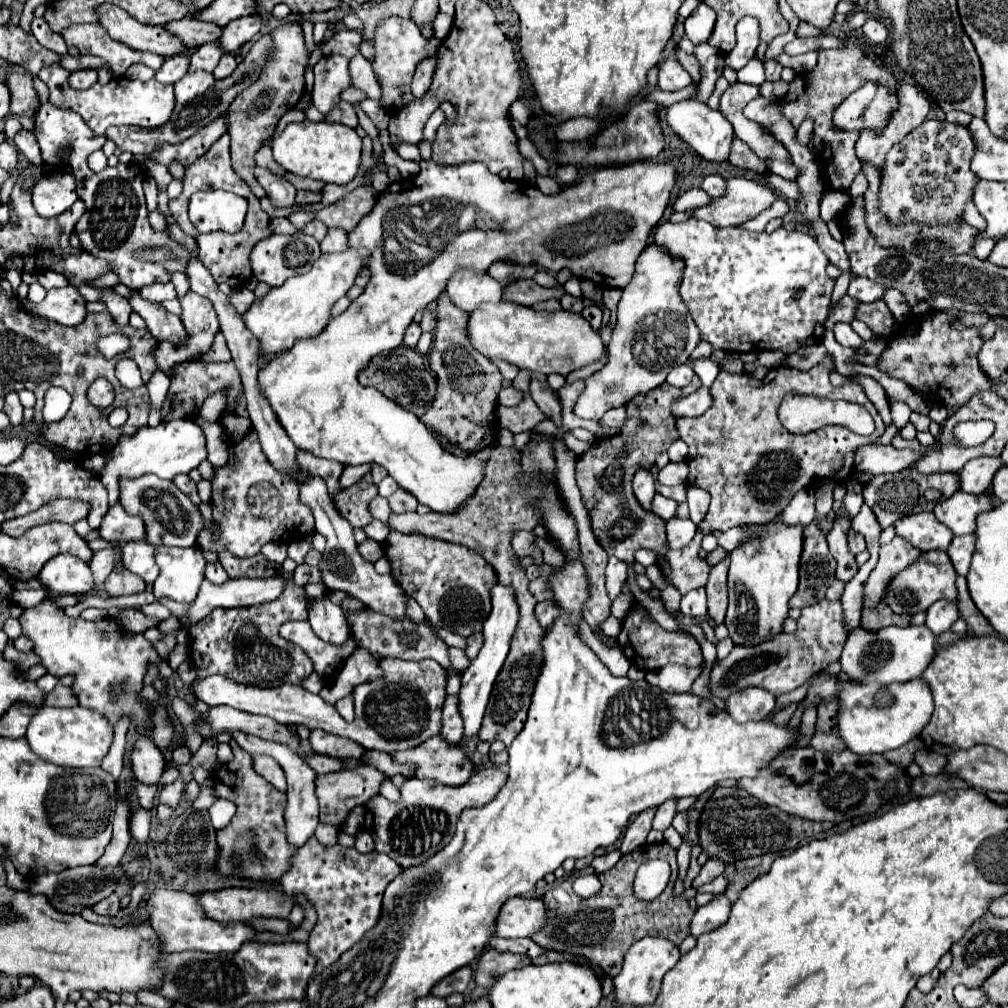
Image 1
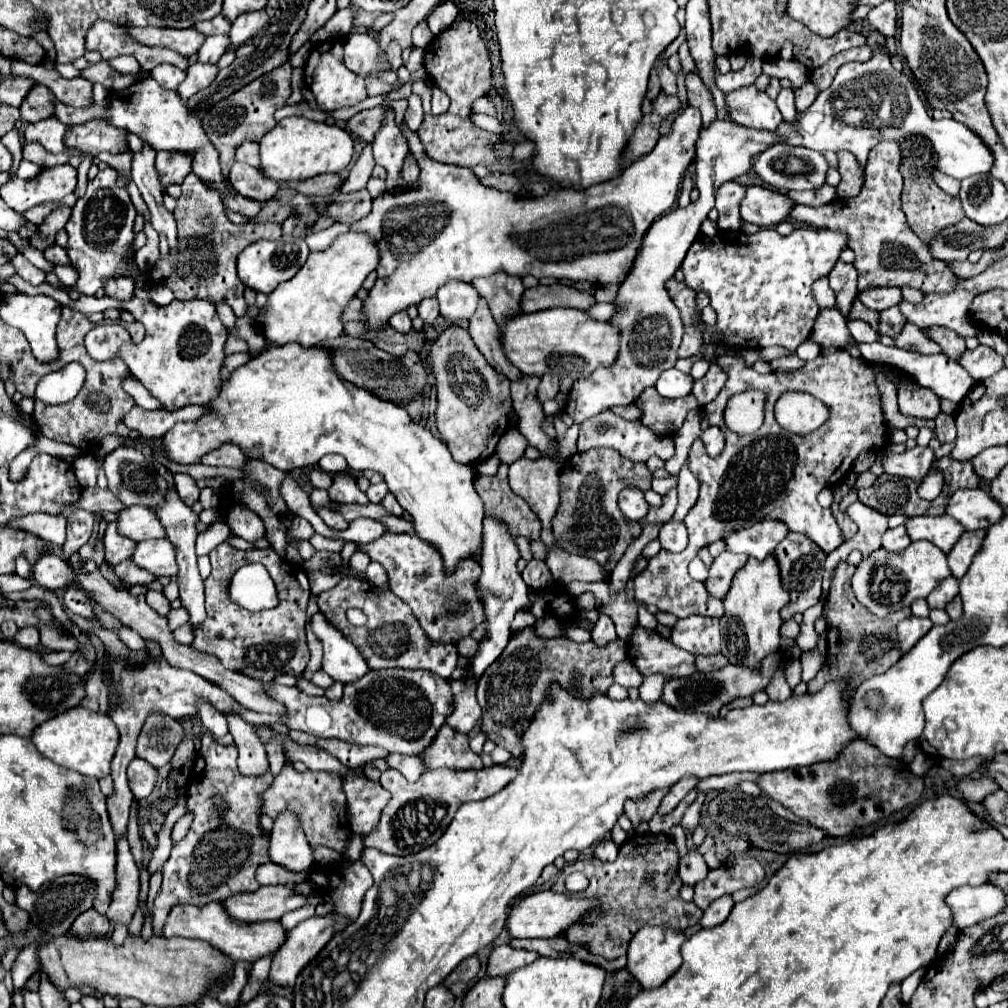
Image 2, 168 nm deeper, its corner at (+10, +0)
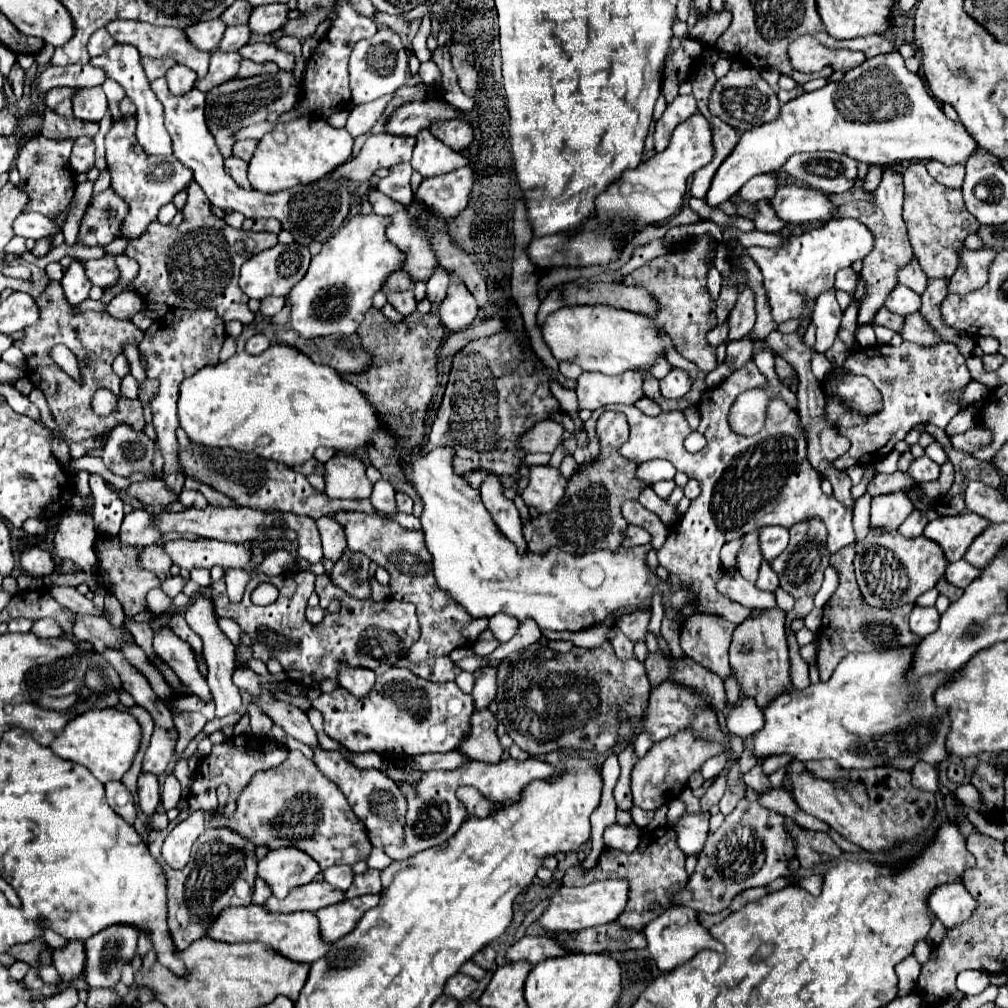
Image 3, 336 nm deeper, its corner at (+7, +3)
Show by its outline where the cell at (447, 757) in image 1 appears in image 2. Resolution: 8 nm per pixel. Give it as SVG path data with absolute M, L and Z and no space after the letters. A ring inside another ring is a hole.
M442 725L438 731L438 737L434 737L434 745L430 749L422 751L422 763L426 765L426 771L430 769L482 769L480 755L472 753L468 747L468 737L454 731L448 725Z

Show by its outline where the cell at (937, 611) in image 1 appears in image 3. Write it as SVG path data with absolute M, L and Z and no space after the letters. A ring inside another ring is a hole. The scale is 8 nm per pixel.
M959 560L959 562L953 562L953 564L947 566L945 576L947 576L947 580L949 580L953 586L957 586L957 588L967 588L975 578L981 576L981 572L983 572L981 568L971 566L967 560Z

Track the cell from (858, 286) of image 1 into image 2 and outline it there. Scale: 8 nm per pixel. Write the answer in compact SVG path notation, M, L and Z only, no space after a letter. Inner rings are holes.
M878 287L878 289L864 289L858 291L858 299L874 311L882 311L888 309L892 305L896 305L898 301L902 301L902 291L898 287Z

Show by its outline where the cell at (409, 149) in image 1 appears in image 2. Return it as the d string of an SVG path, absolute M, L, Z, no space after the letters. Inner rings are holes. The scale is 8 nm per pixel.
M394 109L386 111L386 121L382 121L382 129L378 129L378 133L374 135L372 147L376 163L388 171L388 191L400 191L404 187L400 169L404 159L408 157L408 143L394 121Z

